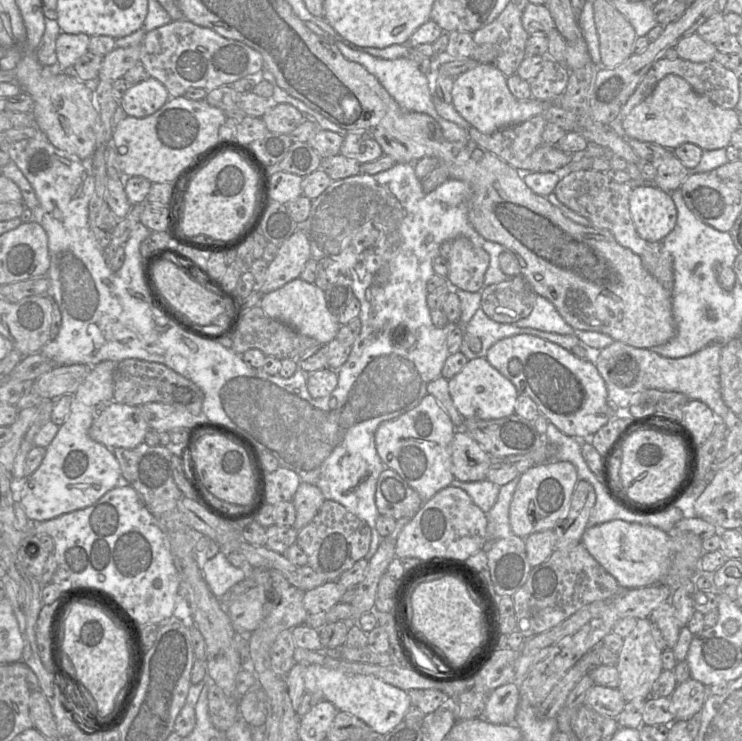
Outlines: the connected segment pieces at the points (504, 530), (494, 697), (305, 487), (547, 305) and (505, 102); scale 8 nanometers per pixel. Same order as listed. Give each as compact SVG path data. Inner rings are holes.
M518 474L512 481L500 486L498 497L487 513L487 533L488 541L490 540L490 542L506 538L512 534L509 523L509 509L521 475Z
M518 683L499 686L489 694L483 717L494 724L514 724L519 702Z
M301 482L292 500L296 509L296 520L293 527L299 531L318 513L325 498L321 490L312 484Z
M539 295L536 297L530 315L517 321L514 325L520 328L532 328L560 335L573 335L576 333L558 313L554 305Z
M479 63L454 78L452 104L458 113L478 131L492 134L505 127L521 124L530 118L543 115L546 108L555 102L543 102L534 98L518 100L507 86L507 77L496 67Z

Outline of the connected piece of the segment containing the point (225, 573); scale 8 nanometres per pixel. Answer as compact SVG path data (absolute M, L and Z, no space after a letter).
M219 551L203 564L202 576L213 595L219 598L243 581L246 574L244 570L231 564L224 552Z

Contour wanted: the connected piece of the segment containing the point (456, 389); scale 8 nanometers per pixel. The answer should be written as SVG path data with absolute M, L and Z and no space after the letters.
M485 358L469 360L462 370L448 380L453 404L464 419L494 420L515 414L518 392L515 386Z

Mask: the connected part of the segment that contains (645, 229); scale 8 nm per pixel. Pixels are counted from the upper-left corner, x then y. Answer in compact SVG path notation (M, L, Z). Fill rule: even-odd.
M635 186L629 198L630 214L638 235L661 242L675 227L677 210L670 193L656 186Z

